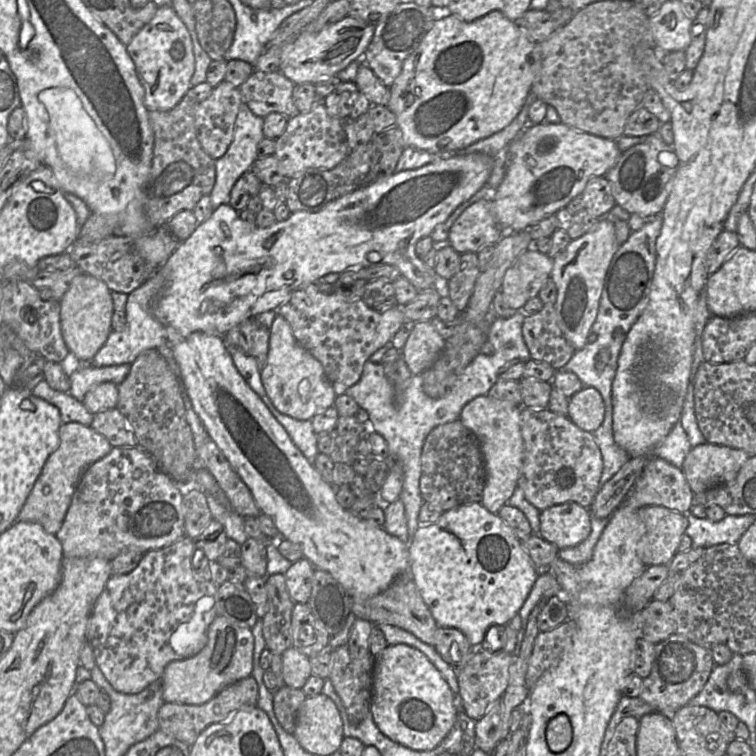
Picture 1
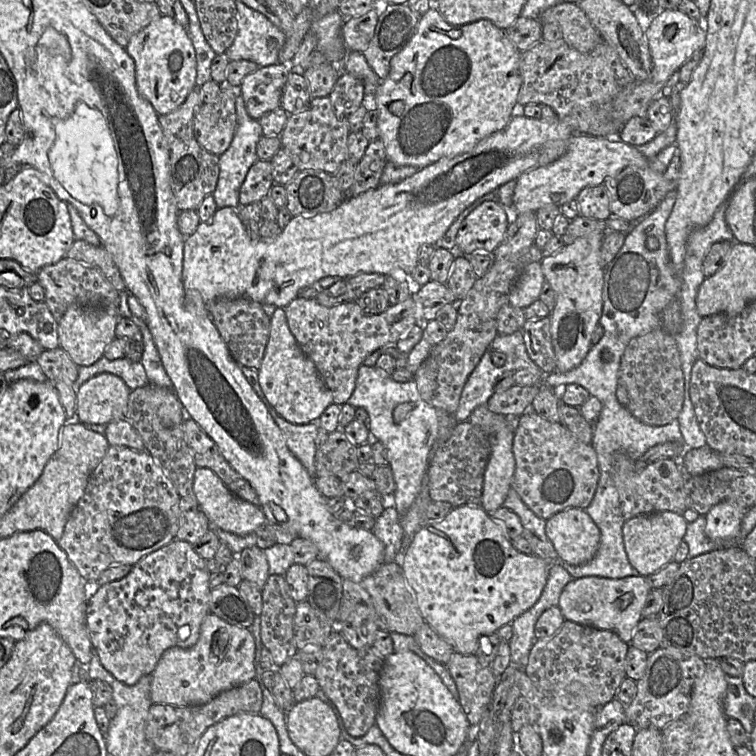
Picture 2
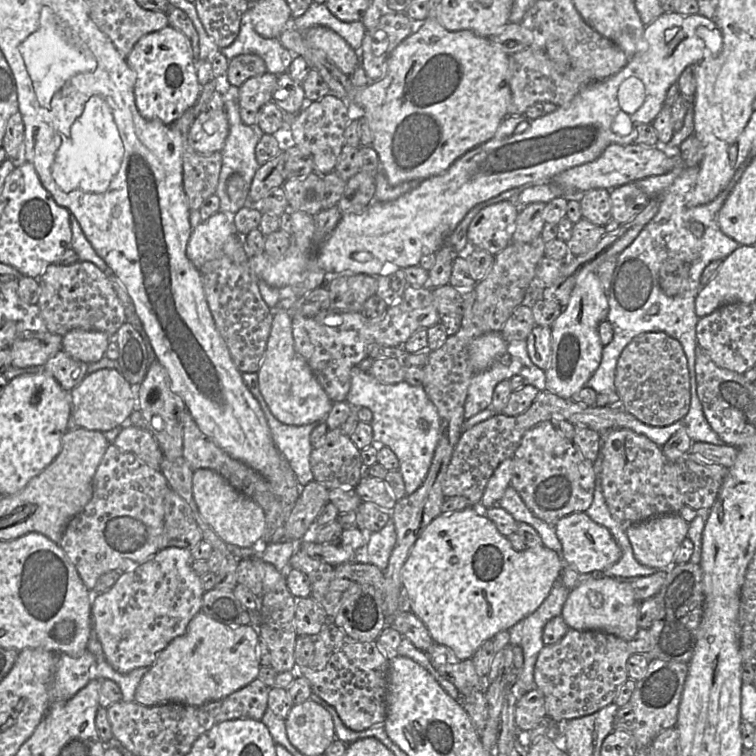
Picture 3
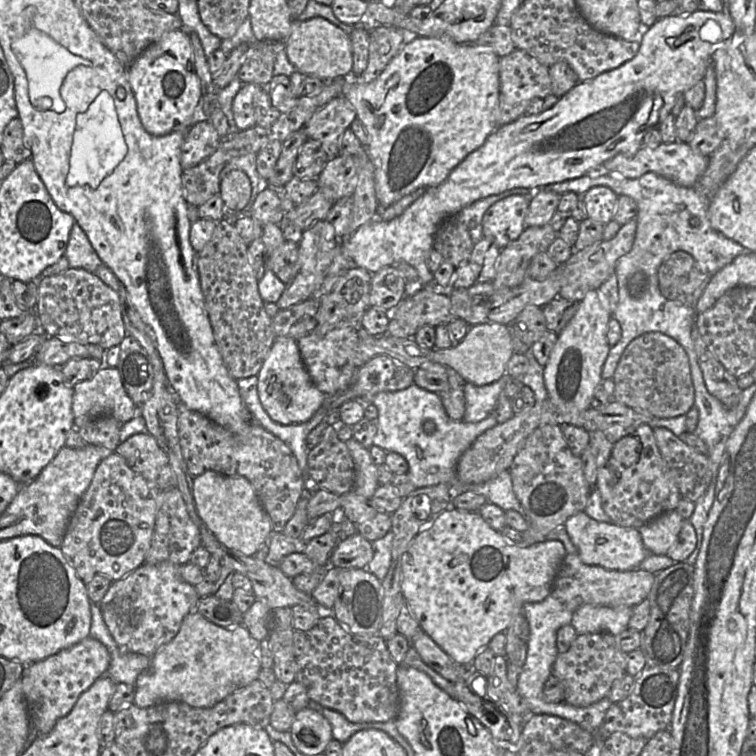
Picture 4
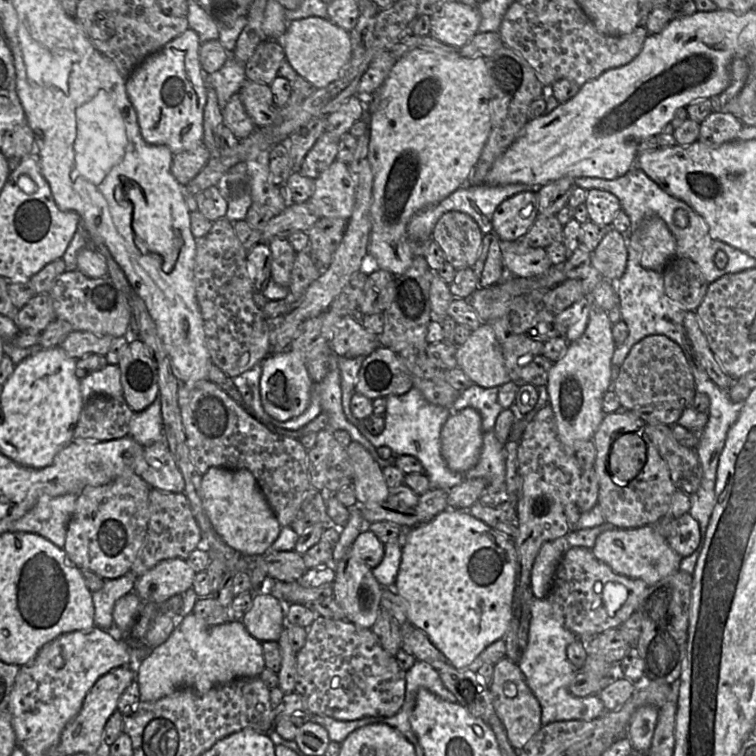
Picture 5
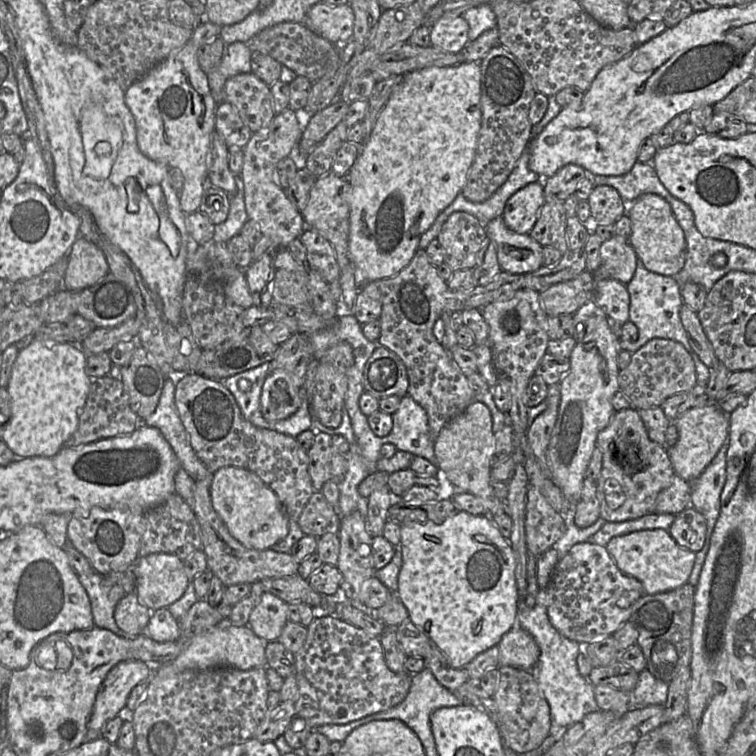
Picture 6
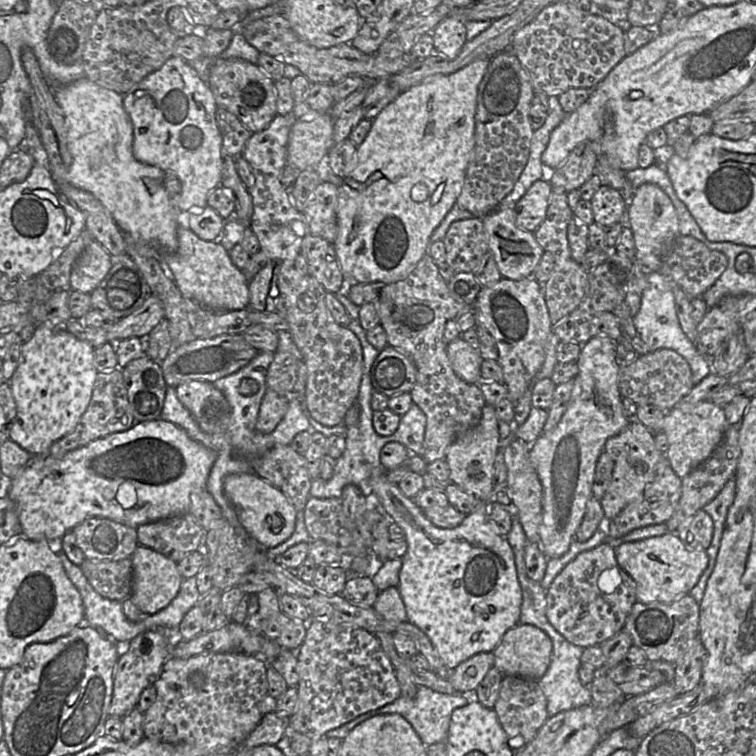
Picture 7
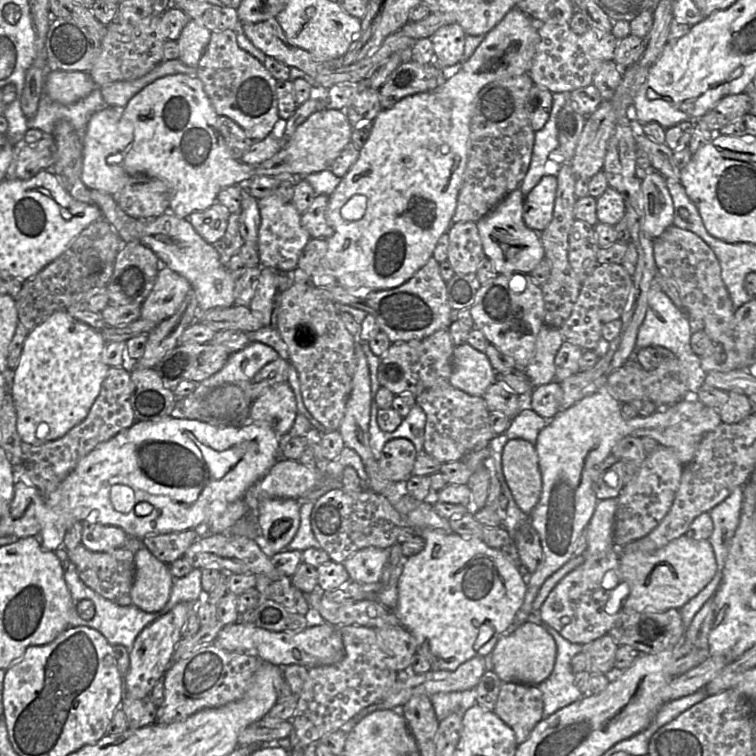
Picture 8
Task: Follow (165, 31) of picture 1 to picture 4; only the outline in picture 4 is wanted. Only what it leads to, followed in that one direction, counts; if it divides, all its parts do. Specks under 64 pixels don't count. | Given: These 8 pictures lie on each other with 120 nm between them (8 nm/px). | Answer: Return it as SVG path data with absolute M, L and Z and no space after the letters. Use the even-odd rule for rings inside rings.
M183 30L167 32L148 46L127 68L127 74L140 122L149 134L188 131L197 121L206 119L198 112L202 89L194 69L191 41Z

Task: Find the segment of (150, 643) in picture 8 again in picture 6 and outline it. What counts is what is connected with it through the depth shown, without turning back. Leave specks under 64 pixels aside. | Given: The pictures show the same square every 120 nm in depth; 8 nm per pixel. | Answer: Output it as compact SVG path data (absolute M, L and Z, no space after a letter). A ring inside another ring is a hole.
M123 661L115 665L103 680L95 699L91 716L87 723L86 741L101 737L106 724L114 719L126 707L131 690L139 683L146 682L152 674L151 668L142 661Z

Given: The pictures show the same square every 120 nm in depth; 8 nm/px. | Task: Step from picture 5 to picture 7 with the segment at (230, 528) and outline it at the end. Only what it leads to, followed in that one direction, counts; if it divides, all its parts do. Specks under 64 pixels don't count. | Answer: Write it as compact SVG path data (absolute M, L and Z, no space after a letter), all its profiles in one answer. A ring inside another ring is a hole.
M253 472L234 473L225 477L223 491L234 506L239 522L246 532L267 548L287 540L295 529L296 514L288 498L275 486Z

